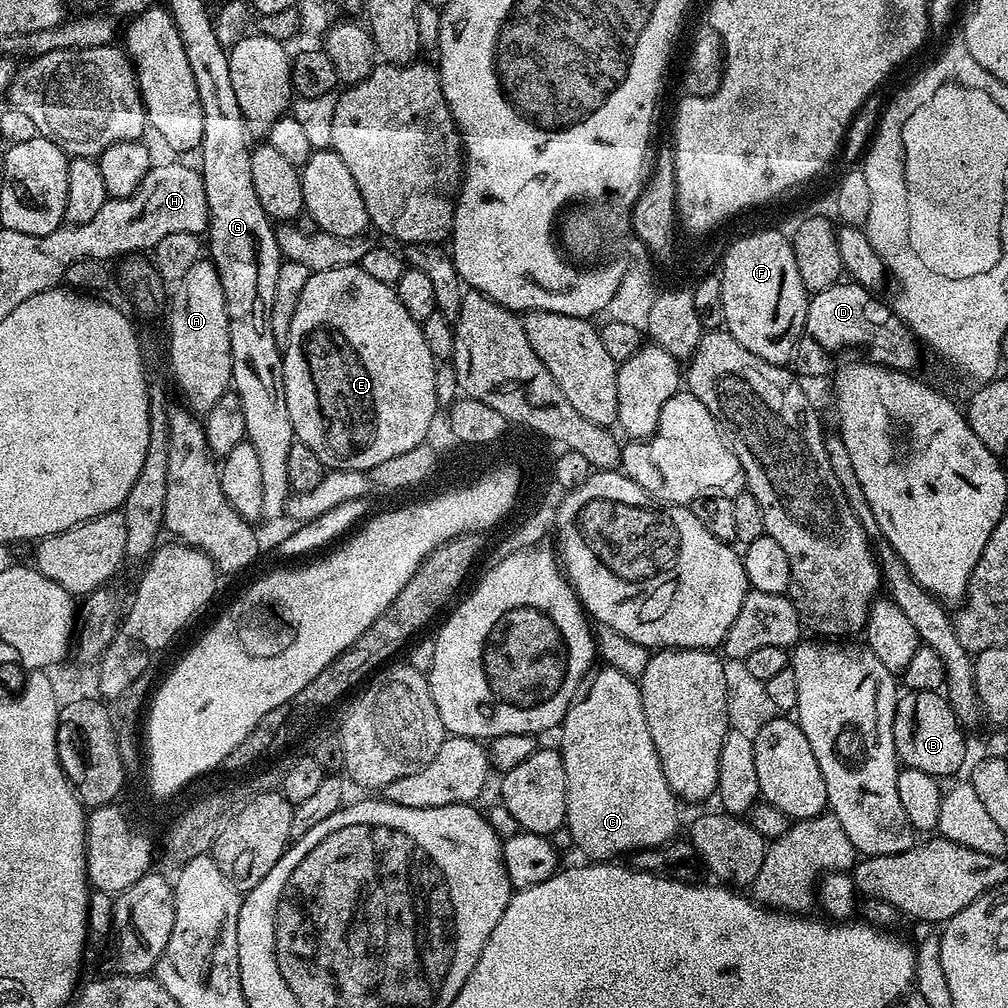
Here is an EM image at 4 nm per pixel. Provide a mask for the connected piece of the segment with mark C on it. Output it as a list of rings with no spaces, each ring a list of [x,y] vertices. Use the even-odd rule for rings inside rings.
[[[607,666],[601,667],[601,669],[601,672],[596,670],[591,673],[582,694],[577,695],[566,710],[564,721],[560,723],[558,729],[558,735],[560,735],[558,751],[566,770],[566,825],[570,834],[573,835],[574,845],[588,855],[585,857],[589,861],[612,862],[620,858],[623,852],[631,854],[639,852],[642,848],[658,848],[669,843],[677,835],[676,827],[680,824],[680,808],[676,805],[678,797],[670,790],[666,774],[662,774],[662,766],[658,762],[658,750],[654,750],[654,738],[650,738],[650,726],[646,726],[646,714],[642,706],[639,683],[633,677],[622,674],[622,670],[614,670]]]

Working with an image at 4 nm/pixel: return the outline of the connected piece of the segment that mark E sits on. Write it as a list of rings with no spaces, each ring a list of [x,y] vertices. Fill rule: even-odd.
[[[359,264],[354,266],[338,266],[334,270],[322,270],[314,272],[310,279],[306,282],[306,287],[302,289],[302,298],[298,298],[298,310],[294,310],[294,322],[290,322],[290,334],[288,335],[287,344],[283,345],[282,355],[284,358],[284,389],[286,390],[286,410],[290,410],[290,422],[295,439],[301,444],[310,446],[310,450],[314,450],[314,454],[318,454],[318,458],[324,463],[325,469],[339,470],[354,470],[355,472],[368,472],[371,469],[378,467],[382,462],[390,462],[390,458],[398,458],[398,454],[406,454],[410,450],[417,448],[419,444],[425,443],[429,439],[428,427],[432,424],[432,419],[436,416],[438,405],[436,395],[434,394],[434,374],[438,361],[432,357],[430,350],[426,347],[426,338],[422,338],[422,330],[420,329],[421,321],[410,318],[410,313],[406,310],[406,306],[402,306],[402,302],[398,302],[398,294],[395,287],[386,282],[377,282],[375,278],[370,278],[370,274],[366,274],[366,270],[362,270]]]

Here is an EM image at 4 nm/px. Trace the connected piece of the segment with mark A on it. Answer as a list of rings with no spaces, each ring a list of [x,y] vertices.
[[[202,258],[181,280],[175,281],[176,293],[171,293],[168,316],[168,360],[172,363],[172,374],[184,395],[183,403],[197,414],[207,414],[232,388],[232,351],[230,350],[230,330],[226,314],[226,294],[222,294],[222,282],[218,270],[211,259]]]

